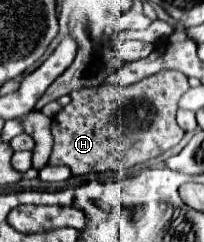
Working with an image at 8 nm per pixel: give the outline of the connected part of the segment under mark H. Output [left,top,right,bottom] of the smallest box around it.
[50,71,188,177]

